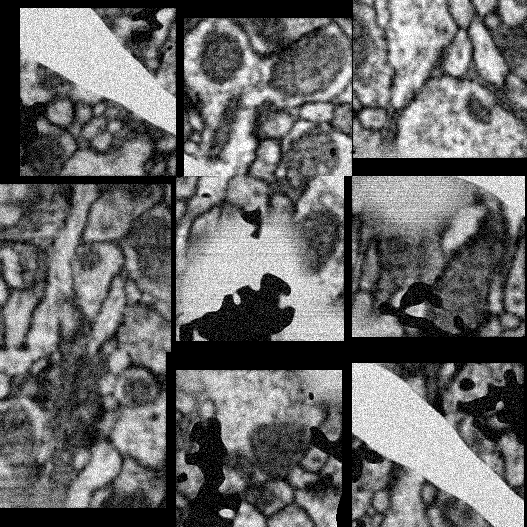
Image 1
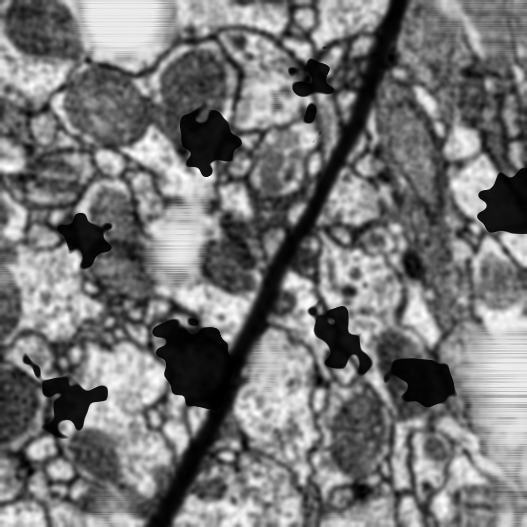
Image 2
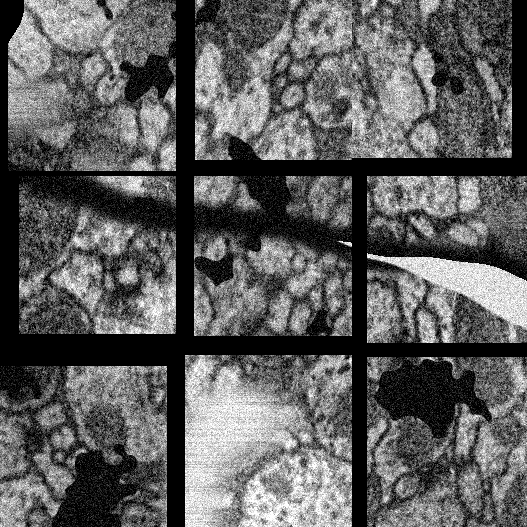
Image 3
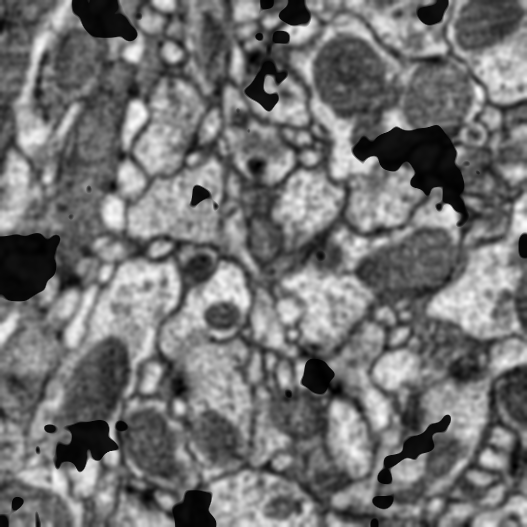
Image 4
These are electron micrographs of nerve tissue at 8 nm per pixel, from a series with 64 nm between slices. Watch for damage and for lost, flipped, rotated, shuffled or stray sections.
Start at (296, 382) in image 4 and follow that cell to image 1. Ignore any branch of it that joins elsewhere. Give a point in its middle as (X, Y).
(512, 10)

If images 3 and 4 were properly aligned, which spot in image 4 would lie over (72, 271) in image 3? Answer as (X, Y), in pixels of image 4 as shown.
(517, 349)

